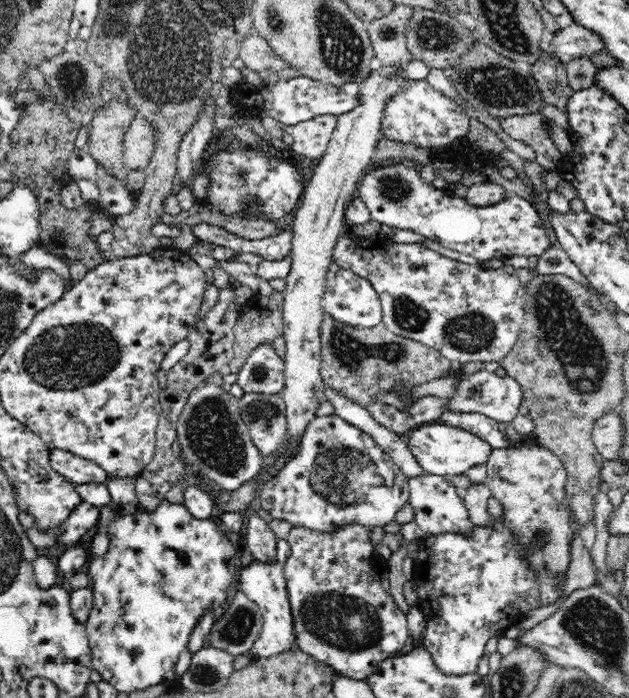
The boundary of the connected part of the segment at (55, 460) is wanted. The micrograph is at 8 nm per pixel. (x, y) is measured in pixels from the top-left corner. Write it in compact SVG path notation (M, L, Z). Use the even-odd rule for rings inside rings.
M51 449L49 463L56 472L61 473L68 481L74 482L76 486L84 483L106 484L110 476L95 462L67 450Z

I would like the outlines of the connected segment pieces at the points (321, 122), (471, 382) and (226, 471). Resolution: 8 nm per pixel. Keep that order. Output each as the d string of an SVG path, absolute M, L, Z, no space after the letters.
M332 114L316 115L310 120L296 123L294 126L283 126L283 138L281 139L292 149L294 154L310 158L317 162L332 139L337 116Z
M485 368L468 376L468 378L462 378L458 372L460 370L452 372L452 376L456 376L460 382L458 382L456 396L450 400L450 410L460 412L460 414L480 413L502 424L511 423L518 416L518 408L523 401L523 392L516 379L508 375L500 377L496 374L490 374Z
M224 371L214 372L202 385L195 387L190 392L182 414L176 422L176 430L181 452L187 458L187 462L194 466L197 472L204 474L206 478L220 486L222 491L231 493L238 490L245 482L253 480L254 476L260 472L264 461L260 450L254 446L248 430L246 430L246 425L242 421L240 399L226 391L221 384L223 374Z

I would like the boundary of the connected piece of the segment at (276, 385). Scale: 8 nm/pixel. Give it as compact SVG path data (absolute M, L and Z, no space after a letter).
M272 344L256 348L238 373L237 383L245 393L278 394L285 385L285 360L276 354Z

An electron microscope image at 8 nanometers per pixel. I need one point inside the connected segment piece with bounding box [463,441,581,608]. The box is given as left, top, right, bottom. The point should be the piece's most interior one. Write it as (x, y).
(528, 482)

